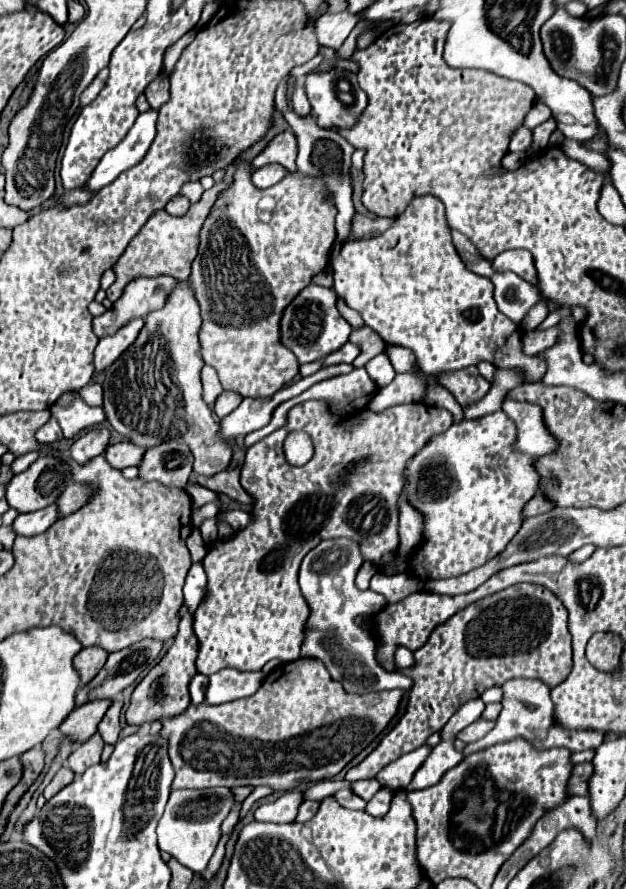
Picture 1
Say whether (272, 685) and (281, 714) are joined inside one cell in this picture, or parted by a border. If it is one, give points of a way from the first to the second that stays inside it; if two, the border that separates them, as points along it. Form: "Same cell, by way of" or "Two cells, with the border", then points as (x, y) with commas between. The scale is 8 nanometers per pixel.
Same cell, by way of (281, 698)

